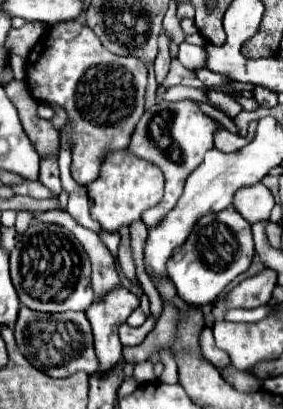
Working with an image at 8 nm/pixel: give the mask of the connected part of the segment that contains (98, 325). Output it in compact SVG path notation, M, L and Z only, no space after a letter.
M118 286L102 302L94 302L86 316L94 332L94 350L98 356L98 370L94 376L106 378L122 358L122 344L118 338L118 326L140 306L140 298L134 296L128 288Z

